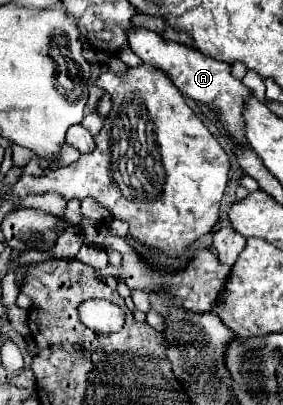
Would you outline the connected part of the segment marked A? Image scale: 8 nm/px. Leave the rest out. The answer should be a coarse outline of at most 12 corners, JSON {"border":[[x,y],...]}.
{"border":[[127,30],[129,48],[169,74],[193,100],[219,110],[229,136],[243,134],[249,90],[227,62]]}

